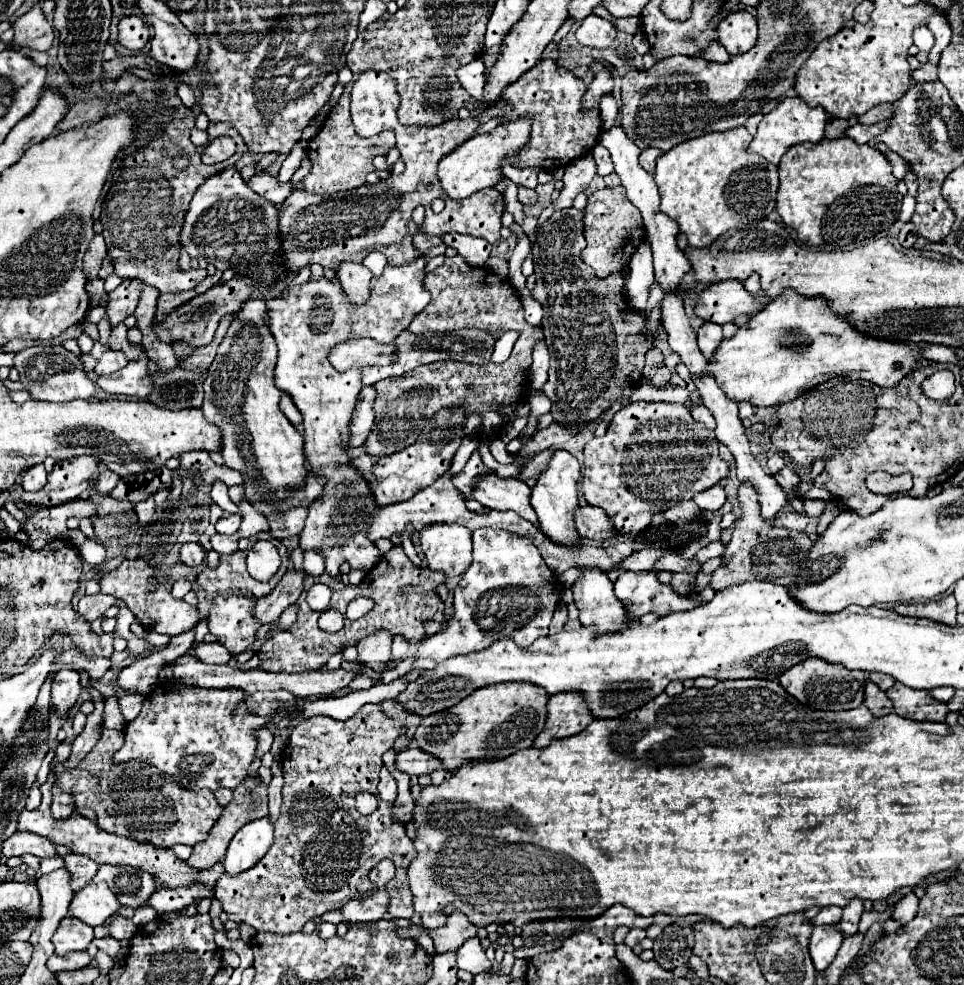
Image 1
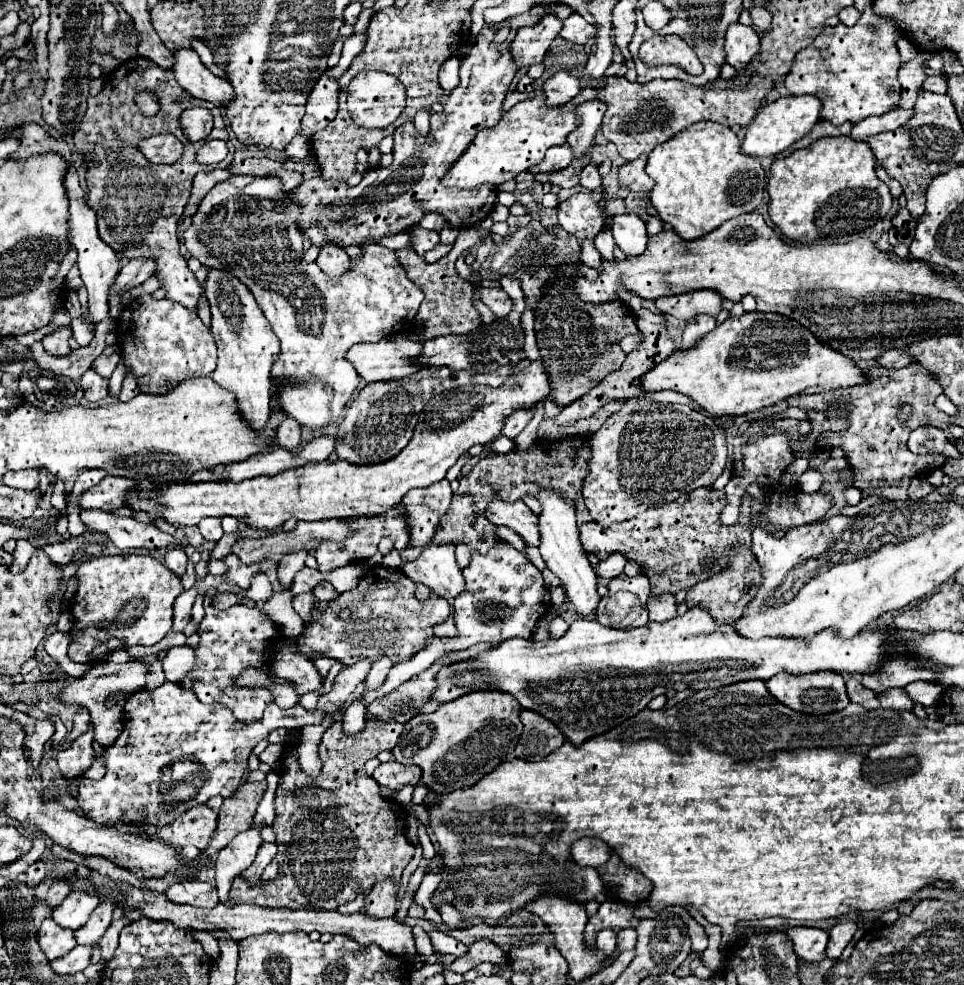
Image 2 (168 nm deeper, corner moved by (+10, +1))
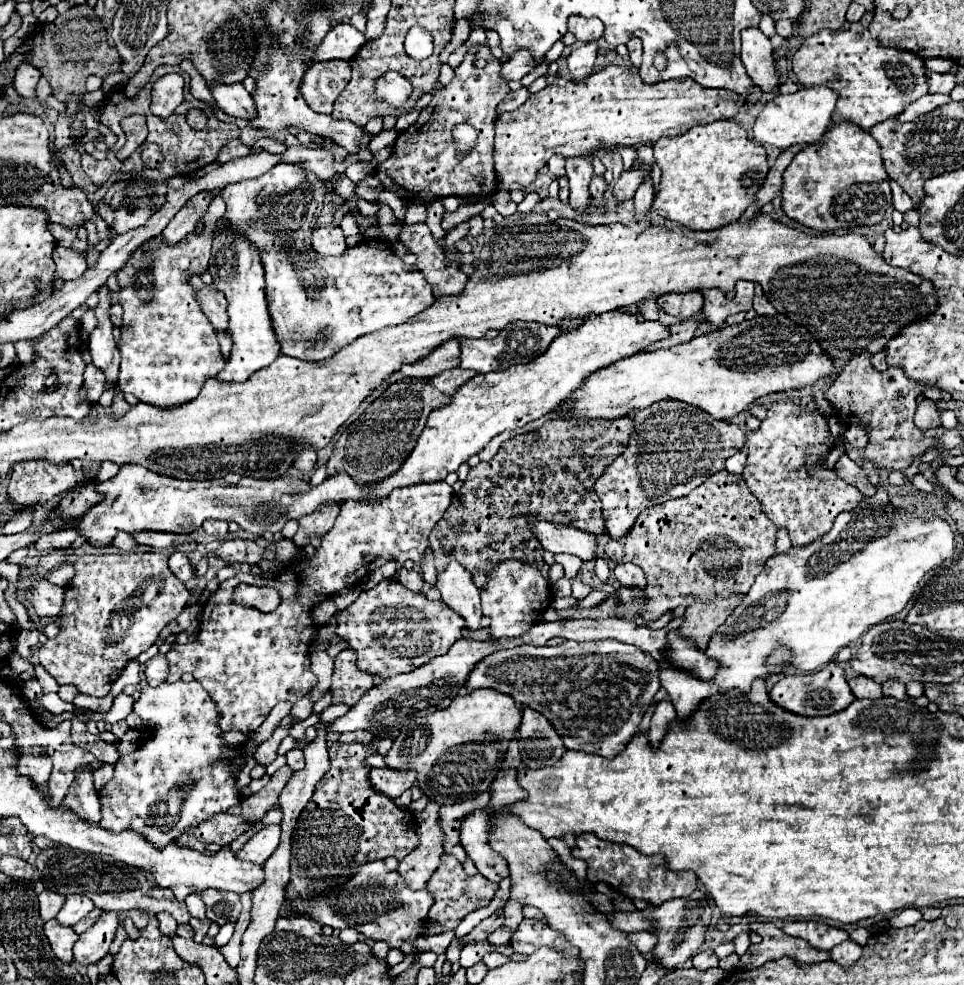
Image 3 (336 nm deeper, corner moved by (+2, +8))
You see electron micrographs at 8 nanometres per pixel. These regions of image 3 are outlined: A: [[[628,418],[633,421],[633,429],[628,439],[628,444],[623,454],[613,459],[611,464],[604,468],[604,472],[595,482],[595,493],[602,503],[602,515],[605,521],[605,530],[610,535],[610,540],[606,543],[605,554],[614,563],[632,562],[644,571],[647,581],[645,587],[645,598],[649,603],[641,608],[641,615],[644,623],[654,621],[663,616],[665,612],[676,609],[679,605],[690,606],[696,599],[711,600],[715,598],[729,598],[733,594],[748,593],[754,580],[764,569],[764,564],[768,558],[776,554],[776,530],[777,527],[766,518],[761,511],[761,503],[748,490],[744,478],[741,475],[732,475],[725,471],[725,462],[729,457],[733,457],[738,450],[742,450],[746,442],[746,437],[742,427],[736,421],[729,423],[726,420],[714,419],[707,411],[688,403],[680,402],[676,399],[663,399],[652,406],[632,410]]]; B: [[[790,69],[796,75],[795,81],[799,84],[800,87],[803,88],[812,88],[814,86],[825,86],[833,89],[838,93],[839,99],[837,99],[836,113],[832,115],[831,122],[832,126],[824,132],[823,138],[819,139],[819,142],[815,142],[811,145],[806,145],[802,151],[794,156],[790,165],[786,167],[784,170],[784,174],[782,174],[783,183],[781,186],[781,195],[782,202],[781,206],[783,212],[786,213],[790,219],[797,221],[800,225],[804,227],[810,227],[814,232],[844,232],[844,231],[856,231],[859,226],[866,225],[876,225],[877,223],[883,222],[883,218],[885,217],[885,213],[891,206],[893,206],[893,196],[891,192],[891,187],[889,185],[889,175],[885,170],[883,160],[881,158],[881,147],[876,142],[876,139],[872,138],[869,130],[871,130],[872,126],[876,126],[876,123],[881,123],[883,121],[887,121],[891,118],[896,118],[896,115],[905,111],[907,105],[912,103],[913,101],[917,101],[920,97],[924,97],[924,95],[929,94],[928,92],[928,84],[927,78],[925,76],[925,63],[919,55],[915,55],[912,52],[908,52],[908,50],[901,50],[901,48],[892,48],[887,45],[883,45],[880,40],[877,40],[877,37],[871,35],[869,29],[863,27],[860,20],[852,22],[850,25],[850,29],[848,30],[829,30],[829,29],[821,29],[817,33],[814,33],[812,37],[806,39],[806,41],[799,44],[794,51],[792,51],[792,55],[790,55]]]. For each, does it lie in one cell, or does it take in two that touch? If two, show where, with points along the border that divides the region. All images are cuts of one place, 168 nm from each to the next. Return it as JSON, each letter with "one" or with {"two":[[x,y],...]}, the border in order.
{"A":{"two":[[724,470],[711,474],[688,494],[649,506],[635,519],[626,533],[611,538]]},"B":{"two":[[832,124],[848,121],[868,131]]}}

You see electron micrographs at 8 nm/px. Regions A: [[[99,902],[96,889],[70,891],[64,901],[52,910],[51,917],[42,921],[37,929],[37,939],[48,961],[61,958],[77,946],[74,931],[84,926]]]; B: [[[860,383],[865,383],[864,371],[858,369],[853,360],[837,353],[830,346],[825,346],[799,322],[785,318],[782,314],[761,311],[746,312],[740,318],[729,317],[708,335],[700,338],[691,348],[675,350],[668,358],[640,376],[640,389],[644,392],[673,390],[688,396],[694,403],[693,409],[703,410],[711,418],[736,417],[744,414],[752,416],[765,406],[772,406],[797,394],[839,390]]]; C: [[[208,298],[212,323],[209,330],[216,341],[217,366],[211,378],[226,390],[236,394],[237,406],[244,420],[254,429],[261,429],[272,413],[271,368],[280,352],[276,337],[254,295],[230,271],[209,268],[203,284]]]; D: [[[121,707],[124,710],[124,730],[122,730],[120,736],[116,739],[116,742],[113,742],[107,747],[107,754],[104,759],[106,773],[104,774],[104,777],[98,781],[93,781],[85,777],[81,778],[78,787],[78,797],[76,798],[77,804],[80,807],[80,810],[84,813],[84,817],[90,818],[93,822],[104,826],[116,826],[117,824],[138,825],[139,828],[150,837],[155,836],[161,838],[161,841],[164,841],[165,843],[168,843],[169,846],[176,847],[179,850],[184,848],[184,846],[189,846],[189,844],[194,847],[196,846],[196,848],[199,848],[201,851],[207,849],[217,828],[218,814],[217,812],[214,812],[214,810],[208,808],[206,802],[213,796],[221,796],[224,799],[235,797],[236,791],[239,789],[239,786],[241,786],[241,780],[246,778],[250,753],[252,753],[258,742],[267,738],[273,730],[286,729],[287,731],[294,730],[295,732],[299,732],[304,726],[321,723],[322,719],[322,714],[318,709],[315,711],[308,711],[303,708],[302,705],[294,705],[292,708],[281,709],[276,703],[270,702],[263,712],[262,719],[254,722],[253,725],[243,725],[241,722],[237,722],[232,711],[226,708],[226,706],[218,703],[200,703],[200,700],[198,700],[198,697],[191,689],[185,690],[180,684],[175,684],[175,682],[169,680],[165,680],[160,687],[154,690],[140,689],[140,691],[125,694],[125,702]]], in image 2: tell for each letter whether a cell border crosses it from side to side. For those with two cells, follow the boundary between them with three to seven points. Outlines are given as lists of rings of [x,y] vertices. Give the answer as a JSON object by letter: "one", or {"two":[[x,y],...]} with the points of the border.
{"A":{"two":[[50,917],[62,927],[67,927],[73,931]]},"B":"one","C":"one","D":{"two":[[205,805],[194,805],[169,824],[164,824],[158,828],[150,824],[138,825]]}}

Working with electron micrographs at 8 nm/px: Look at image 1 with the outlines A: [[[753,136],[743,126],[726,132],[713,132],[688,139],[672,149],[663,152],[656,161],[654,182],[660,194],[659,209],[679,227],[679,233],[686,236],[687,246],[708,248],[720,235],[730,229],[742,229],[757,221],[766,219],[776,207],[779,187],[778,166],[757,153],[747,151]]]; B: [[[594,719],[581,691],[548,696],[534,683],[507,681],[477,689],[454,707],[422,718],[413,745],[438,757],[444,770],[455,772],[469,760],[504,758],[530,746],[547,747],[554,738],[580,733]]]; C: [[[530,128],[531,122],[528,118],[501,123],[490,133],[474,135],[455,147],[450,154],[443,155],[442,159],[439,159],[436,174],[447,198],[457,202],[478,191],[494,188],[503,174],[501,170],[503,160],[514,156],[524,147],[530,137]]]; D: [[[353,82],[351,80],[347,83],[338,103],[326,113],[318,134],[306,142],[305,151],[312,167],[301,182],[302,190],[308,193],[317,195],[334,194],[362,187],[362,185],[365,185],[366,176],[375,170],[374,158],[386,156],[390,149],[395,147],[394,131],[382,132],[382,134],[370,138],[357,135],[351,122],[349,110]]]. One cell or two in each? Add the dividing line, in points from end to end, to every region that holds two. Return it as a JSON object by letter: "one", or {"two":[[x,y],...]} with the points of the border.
{"A":"one","B":{"two":[[549,696],[546,705],[545,722],[543,728],[533,741],[533,745]]},"C":"one","D":"one"}

